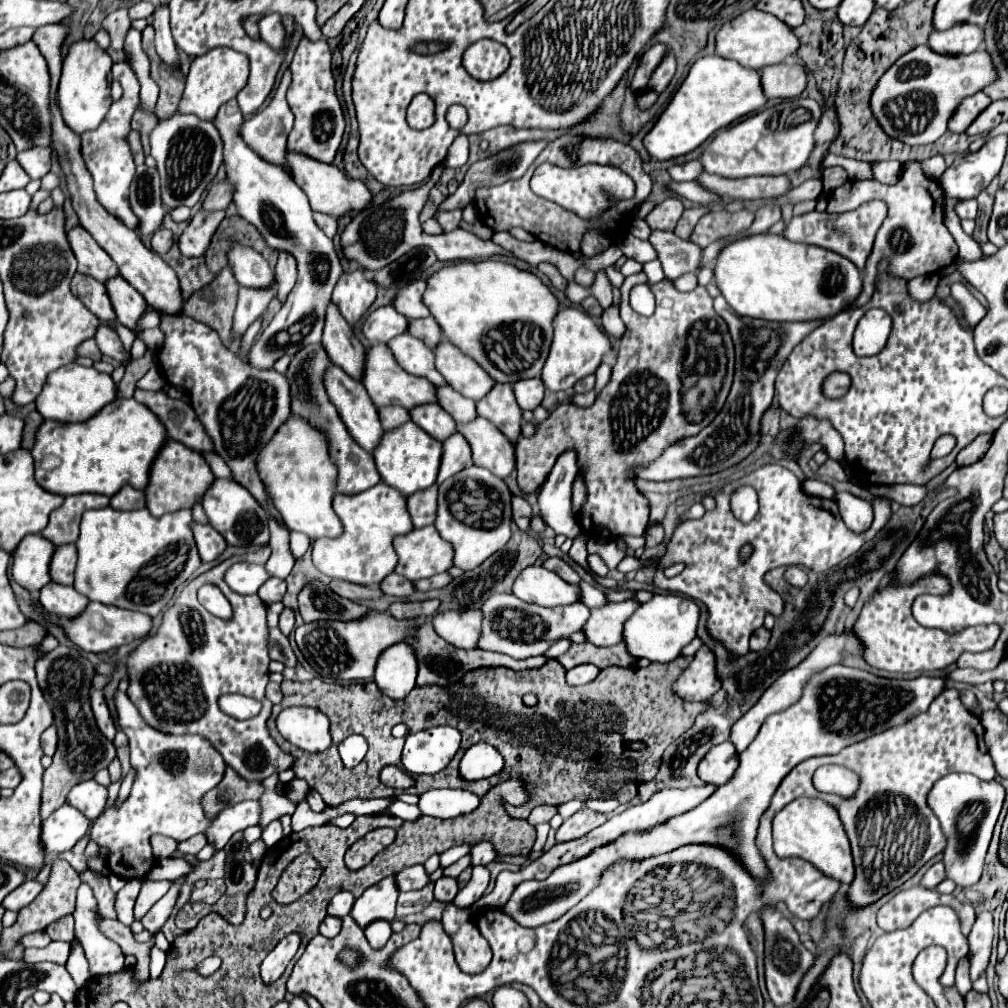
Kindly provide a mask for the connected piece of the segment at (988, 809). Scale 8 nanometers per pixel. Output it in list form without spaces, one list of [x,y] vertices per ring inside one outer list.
[[[950,773],[944,779],[938,779],[932,791],[928,793],[926,803],[942,823],[942,829],[948,837],[948,845],[944,849],[946,875],[964,889],[978,883],[982,875],[984,857],[992,839],[996,819],[1002,809],[1002,801],[1004,787],[998,781],[986,783],[970,773]]]

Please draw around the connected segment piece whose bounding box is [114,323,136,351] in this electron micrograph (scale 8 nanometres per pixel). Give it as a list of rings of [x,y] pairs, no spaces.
[[[114,323],[114,327],[116,327],[116,333],[118,333],[118,337],[120,337],[120,341],[124,343],[124,347],[130,351],[130,347],[132,347],[132,341],[136,339],[136,335],[132,333],[132,331],[128,331],[124,325],[120,325],[120,323]]]

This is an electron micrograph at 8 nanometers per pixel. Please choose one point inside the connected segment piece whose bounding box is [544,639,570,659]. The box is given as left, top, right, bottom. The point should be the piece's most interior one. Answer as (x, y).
(559, 647)

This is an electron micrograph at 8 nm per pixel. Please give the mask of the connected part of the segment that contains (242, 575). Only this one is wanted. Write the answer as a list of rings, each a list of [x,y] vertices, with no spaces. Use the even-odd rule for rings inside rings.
[[[246,561],[234,563],[224,575],[224,581],[228,583],[228,587],[240,595],[256,593],[264,585],[266,579],[270,579],[270,577],[268,577],[264,565],[254,565],[254,563],[246,563]]]

